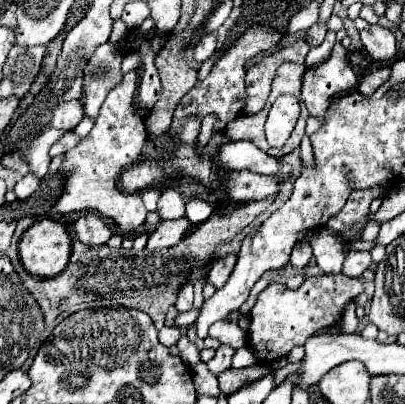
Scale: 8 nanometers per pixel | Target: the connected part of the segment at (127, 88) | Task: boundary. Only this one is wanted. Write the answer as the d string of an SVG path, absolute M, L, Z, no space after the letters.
M136 71L126 73L124 79L108 93L92 131L84 139L80 139L74 149L70 149L64 155L64 163L60 169L64 177L64 189L56 201L56 211L60 215L74 211L96 211L104 217L110 217L120 227L122 233L132 233L144 223L146 209L140 199L140 193L126 195L118 187L118 177L122 169L140 161L142 149L146 145L144 121L136 113L136 99L134 99L136 83L138 83L138 73Z

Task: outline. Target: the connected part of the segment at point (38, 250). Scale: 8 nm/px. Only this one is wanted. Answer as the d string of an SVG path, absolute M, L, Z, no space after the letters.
M54 219L36 221L20 241L20 261L38 277L56 277L70 259L72 239L64 223Z

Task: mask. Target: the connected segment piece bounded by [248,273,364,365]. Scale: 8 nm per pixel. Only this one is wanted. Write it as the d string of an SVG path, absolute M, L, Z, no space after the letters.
M336 275L308 277L298 289L288 289L282 283L270 283L258 297L254 309L250 311L250 345L258 357L260 365L270 365L282 355L288 355L294 345L304 345L304 341L328 327L334 327L344 313L344 307L364 291L360 279Z

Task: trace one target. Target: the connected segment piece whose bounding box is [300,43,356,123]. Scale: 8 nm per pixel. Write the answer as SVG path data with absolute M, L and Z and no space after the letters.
M336 43L328 61L324 63L326 69L314 67L306 69L304 81L302 81L302 101L306 103L312 117L316 117L320 123L324 123L330 101L340 93L356 85L356 75L352 69L348 69L346 61L346 49L342 43Z

